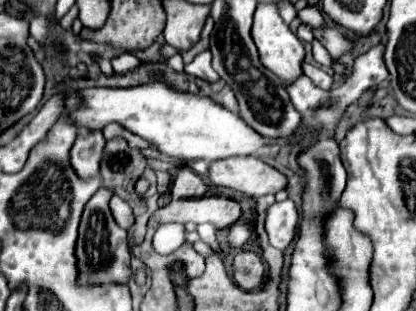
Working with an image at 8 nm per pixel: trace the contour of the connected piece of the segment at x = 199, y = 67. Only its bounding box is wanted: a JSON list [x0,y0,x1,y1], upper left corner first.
[185,50,219,82]

